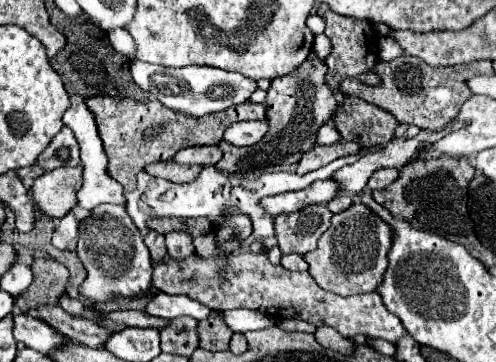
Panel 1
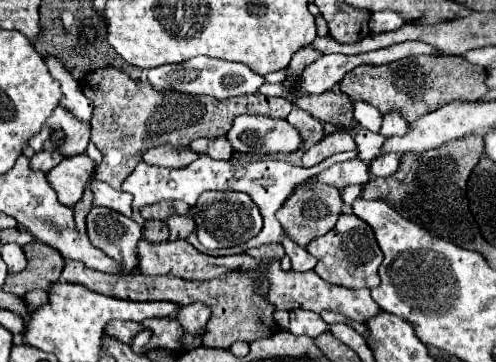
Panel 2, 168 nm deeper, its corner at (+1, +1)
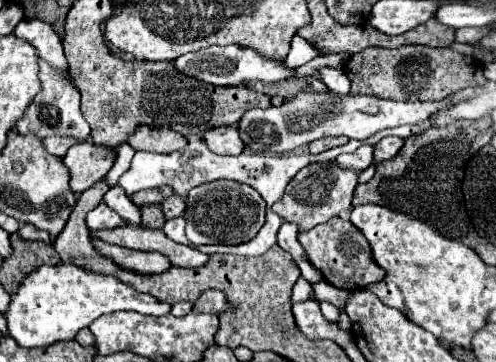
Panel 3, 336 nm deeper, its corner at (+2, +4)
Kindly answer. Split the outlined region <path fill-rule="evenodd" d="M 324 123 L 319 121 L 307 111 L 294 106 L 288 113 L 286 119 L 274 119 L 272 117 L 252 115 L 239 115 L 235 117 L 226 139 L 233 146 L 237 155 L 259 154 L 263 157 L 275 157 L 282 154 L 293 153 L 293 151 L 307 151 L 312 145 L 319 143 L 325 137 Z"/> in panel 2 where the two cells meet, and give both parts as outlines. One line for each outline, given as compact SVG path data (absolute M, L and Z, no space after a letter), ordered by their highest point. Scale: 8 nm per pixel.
M296 106L288 113L286 121L297 127L303 137L304 141L300 144L300 151L307 151L312 145L316 145L325 137L324 123Z
M252 115L235 117L226 139L237 155L259 154L275 157L300 149L303 137L286 119Z

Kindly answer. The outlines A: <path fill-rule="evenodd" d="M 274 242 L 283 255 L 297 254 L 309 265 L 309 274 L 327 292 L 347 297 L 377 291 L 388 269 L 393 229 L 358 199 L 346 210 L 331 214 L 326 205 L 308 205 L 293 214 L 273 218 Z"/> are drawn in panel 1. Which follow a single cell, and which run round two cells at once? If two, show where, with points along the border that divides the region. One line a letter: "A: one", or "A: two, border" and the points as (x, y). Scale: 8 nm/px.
A: two, border (333, 214), (329, 225), (319, 237), (317, 246), (303, 257)

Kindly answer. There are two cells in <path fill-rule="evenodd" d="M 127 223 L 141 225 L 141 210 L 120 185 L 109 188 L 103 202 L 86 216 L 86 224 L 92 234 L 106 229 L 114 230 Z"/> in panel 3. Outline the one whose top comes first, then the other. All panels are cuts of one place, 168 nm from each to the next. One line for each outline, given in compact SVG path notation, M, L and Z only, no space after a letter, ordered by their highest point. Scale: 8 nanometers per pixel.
M117 185L109 188L104 194L103 202L114 212L117 212L127 223L133 226L141 225L140 207L132 202L131 196L126 194L122 186Z
M100 202L100 204L86 216L86 224L93 234L101 230L114 230L114 228L125 226L127 221L122 219L117 212L110 209L105 202Z

